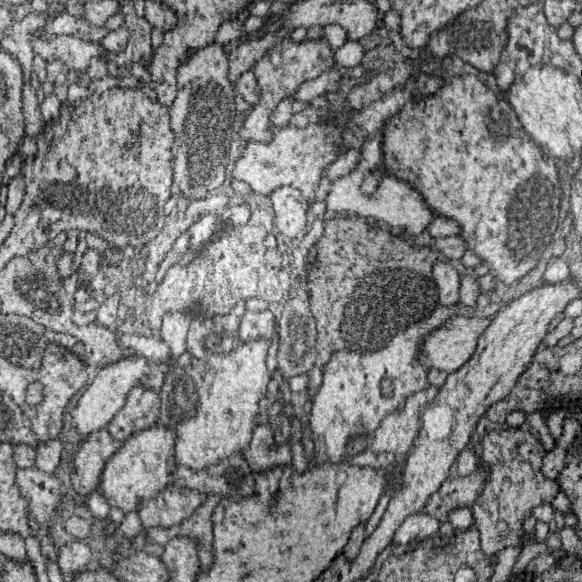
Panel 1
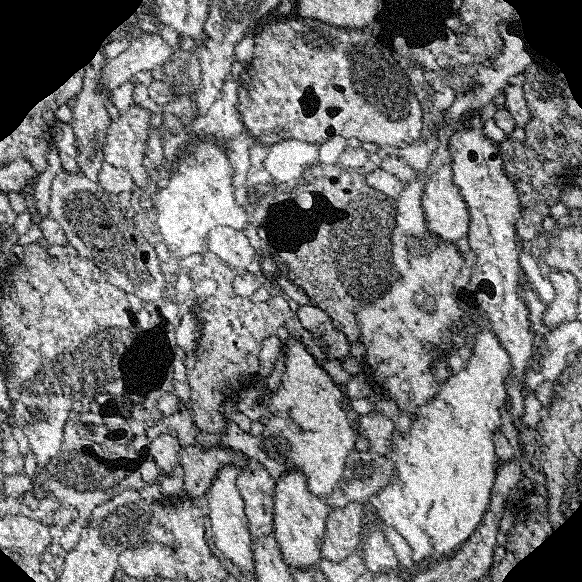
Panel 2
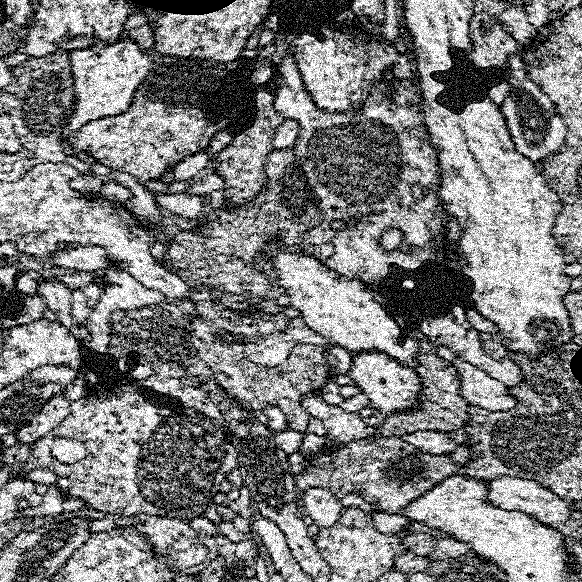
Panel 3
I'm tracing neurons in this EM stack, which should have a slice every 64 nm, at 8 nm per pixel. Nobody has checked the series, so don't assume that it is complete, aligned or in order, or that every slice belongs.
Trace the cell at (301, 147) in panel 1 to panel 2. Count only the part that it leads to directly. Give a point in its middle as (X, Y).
(199, 196)

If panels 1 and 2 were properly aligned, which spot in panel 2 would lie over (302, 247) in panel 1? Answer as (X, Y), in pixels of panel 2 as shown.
(267, 264)

